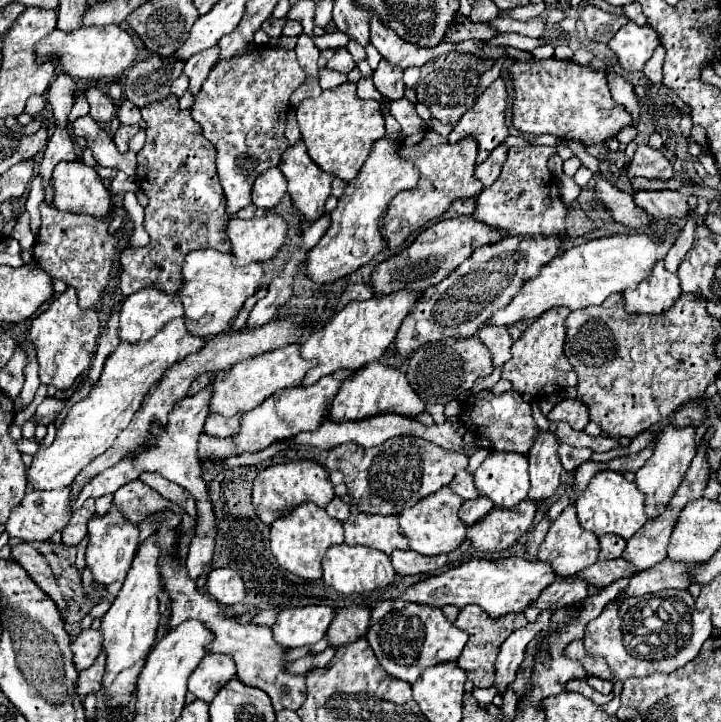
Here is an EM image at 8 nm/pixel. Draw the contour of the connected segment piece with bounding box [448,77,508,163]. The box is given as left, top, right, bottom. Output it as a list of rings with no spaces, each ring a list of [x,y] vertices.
[[[498,77],[476,101],[476,105],[466,113],[458,125],[452,129],[448,141],[458,143],[460,139],[472,135],[478,141],[478,163],[482,163],[494,147],[498,147],[508,137],[506,125],[506,79]]]

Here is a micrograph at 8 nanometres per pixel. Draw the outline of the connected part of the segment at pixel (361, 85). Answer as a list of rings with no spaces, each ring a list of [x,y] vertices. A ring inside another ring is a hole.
[[[372,77],[361,78],[357,83],[357,95],[361,99],[374,99],[380,103],[380,108],[385,111],[386,105],[382,102],[382,95],[378,92],[374,86]]]

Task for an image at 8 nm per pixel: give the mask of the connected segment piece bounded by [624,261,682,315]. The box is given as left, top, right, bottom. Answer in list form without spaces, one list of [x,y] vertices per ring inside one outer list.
[[[664,261],[654,265],[652,275],[642,281],[636,289],[624,291],[626,311],[640,311],[640,313],[666,313],[674,301],[680,297],[678,275],[666,271]]]

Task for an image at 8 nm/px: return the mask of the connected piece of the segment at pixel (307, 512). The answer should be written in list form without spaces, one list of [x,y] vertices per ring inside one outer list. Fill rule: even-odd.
[[[302,503],[288,515],[276,519],[270,525],[270,549],[276,557],[276,561],[290,573],[304,577],[304,579],[320,579],[322,577],[322,567],[320,561],[324,557],[326,547],[334,543],[344,541],[344,531],[342,523],[338,519],[332,519],[326,515],[324,509],[316,507],[314,503]]]

